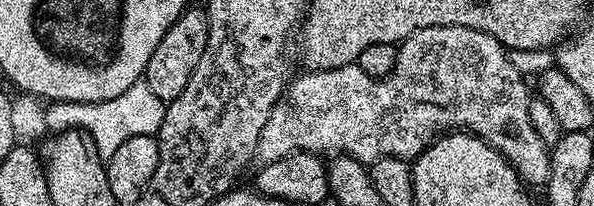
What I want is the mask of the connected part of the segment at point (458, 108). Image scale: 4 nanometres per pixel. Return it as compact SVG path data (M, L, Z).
M442 25L441 27L425 27L413 34L412 37L406 37L398 46L398 51L395 69L388 77L370 77L365 75L365 71L361 71L361 67L357 63L346 65L345 67L337 67L336 69L307 71L304 72L304 77L296 76L291 84L287 86L287 90L279 96L279 102L275 104L273 111L269 115L269 123L265 123L265 127L261 131L259 152L257 154L258 164L265 166L277 159L292 157L294 153L322 154L324 152L323 149L328 149L328 154L352 157L370 167L377 159L385 159L386 157L414 159L421 156L436 137L442 137L452 131L466 131L489 142L514 167L516 173L519 174L520 181L528 186L546 186L551 174L551 151L541 139L541 135L537 135L537 127L533 127L533 119L529 119L529 103L531 102L532 94L530 92L527 93L527 85L523 82L523 77L519 74L518 67L511 62L512 54L504 49L501 42L493 39L493 35L489 35L485 31L477 31L473 27Z

